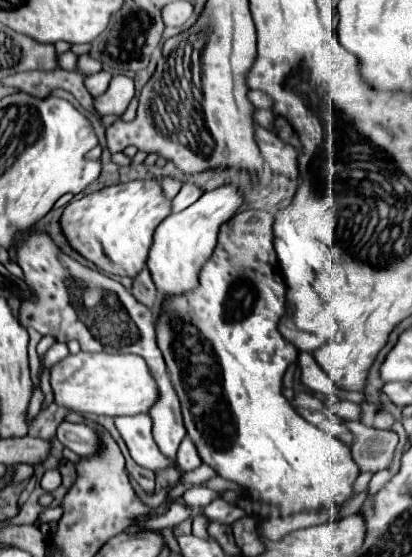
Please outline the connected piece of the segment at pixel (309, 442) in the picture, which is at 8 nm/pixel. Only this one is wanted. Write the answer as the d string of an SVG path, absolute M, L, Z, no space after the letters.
M243 210L239 212L239 216L233 216L225 226L223 230L219 232L219 242L217 242L217 248L213 252L213 256L203 264L201 272L199 272L199 284L197 288L189 290L189 292L183 292L183 294L173 294L173 296L167 296L165 300L161 300L155 308L155 336L157 336L157 346L165 358L165 364L167 364L167 370L171 374L171 382L173 382L173 388L181 400L181 410L183 410L183 420L185 420L185 428L187 428L187 436L191 436L191 440L195 440L195 446L199 448L199 456L203 456L203 462L213 466L217 470L219 476L227 478L227 480L233 480L237 482L239 486L247 488L249 490L249 496L251 498L257 498L257 500L265 500L265 502L271 502L279 508L281 516L287 516L287 514L293 514L293 512L303 512L303 510L319 510L323 506L339 506L343 504L351 492L353 492L353 482L355 478L359 476L359 468L355 466L355 462L351 460L351 454L349 454L349 448L343 446L343 442L339 442L337 438L333 438L331 434L319 430L317 426L309 424L307 420L303 420L295 408L291 406L291 402L283 396L283 376L289 368L289 364L297 362L297 356L299 356L299 350L281 336L281 332L277 330L277 324L279 320L285 316L285 280L283 280L283 274L281 274L281 268L279 268L279 260L277 260L277 252L275 252L275 246L273 246L273 240L275 240L275 234L273 234L273 222L275 218L265 212L265 210Z

